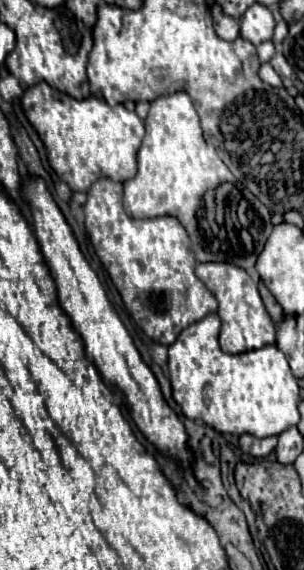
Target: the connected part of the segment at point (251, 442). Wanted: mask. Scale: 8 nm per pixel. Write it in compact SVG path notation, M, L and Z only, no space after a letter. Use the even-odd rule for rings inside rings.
M245 433L245 435L241 435L239 443L241 443L241 449L251 453L253 457L267 457L267 455L273 453L273 449L277 445L277 437L273 435L273 437L263 437L261 439L261 437Z

